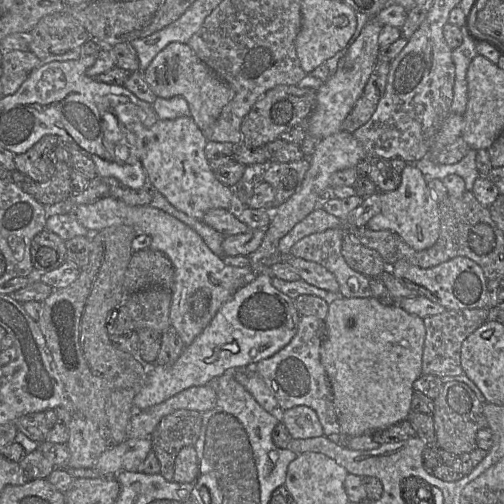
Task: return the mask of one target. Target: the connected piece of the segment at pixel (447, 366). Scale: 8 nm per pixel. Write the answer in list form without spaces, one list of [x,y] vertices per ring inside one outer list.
[[[489,308],[445,310],[441,314],[423,319],[425,341],[422,356],[422,374],[438,377],[463,374],[461,367],[461,346],[463,341],[489,320]]]

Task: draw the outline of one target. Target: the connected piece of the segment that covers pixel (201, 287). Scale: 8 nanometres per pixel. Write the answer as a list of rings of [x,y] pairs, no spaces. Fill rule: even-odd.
[[[106,196],[94,203],[79,205],[67,214],[72,214],[90,233],[113,226],[127,225],[135,230],[136,235],[146,234],[151,237],[149,248],[164,253],[174,267],[170,325],[180,336],[185,347],[207,327],[222,305],[238,289],[255,279],[255,273],[250,266],[226,265],[191,227],[150,205],[129,206],[118,198]]]

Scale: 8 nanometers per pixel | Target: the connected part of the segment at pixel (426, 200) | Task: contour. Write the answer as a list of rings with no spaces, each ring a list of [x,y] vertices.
[[[407,164],[400,174],[401,183],[391,192],[381,193],[381,210],[366,226],[373,231],[390,230],[416,251],[435,244],[440,233],[439,206],[435,195],[428,188],[422,173],[413,164]]]

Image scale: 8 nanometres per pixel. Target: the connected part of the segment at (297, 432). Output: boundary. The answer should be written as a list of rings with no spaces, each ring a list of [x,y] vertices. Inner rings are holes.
[[[305,405],[294,406],[286,411],[279,411],[281,421],[293,439],[308,439],[324,435],[316,412]]]

